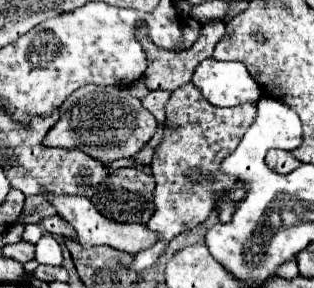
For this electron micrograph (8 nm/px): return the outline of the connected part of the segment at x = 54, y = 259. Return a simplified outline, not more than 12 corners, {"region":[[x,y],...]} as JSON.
{"region":[[52,236],[36,244],[40,264],[62,266],[60,244]]}

